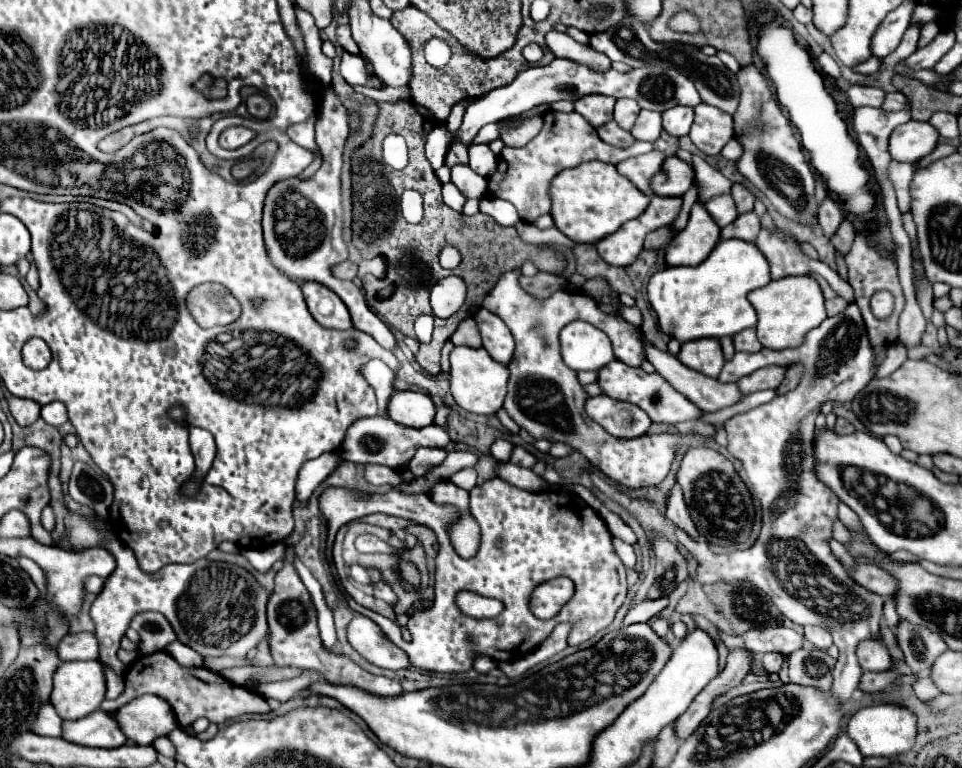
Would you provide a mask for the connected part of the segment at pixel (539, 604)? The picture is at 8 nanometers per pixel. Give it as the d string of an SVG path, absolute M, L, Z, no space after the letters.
M557 577L549 581L549 583L543 583L539 589L535 589L533 597L531 597L531 611L537 613L539 619L553 619L561 607L573 597L575 593L574 583L567 577Z

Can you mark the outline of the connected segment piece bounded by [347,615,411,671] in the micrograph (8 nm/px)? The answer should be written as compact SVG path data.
M355 615L347 627L349 645L363 655L369 663L381 669L407 669L411 667L409 657L397 645L393 645L381 627L363 615Z

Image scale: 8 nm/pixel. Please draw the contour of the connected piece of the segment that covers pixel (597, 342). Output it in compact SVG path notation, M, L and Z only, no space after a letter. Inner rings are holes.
M573 321L561 329L561 355L575 371L599 371L615 359L609 337L591 323Z

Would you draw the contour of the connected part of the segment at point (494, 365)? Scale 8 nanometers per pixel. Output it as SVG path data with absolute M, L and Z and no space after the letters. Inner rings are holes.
M455 347L451 351L451 373L449 373L449 383L451 383L451 395L459 407L471 413L479 415L493 415L497 409L503 405L503 397L507 393L509 381L509 368L495 359L481 347L481 349L471 349L471 347Z

